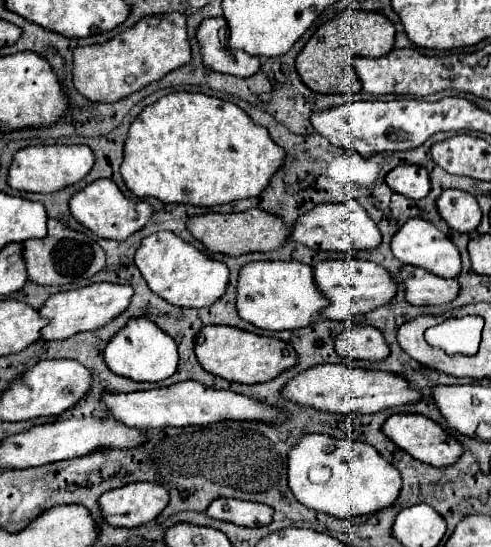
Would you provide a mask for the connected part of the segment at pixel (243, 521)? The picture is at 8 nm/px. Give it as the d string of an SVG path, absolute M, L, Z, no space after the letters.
M219 497L209 503L207 515L213 519L229 521L229 523L243 525L243 527L261 527L261 525L271 523L273 509L269 505L255 503L255 501Z

